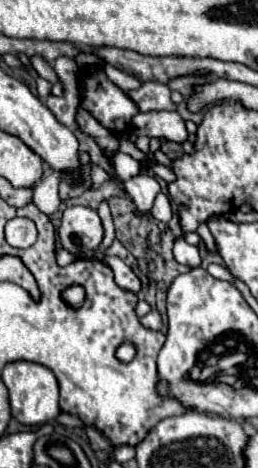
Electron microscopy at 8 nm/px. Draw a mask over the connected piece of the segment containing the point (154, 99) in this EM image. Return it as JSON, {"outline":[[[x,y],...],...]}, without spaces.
{"outline":[[[143,82],[143,86],[139,90],[129,92],[129,96],[137,102],[141,112],[175,110],[175,104],[171,102],[169,86],[159,84],[159,82]]]}

